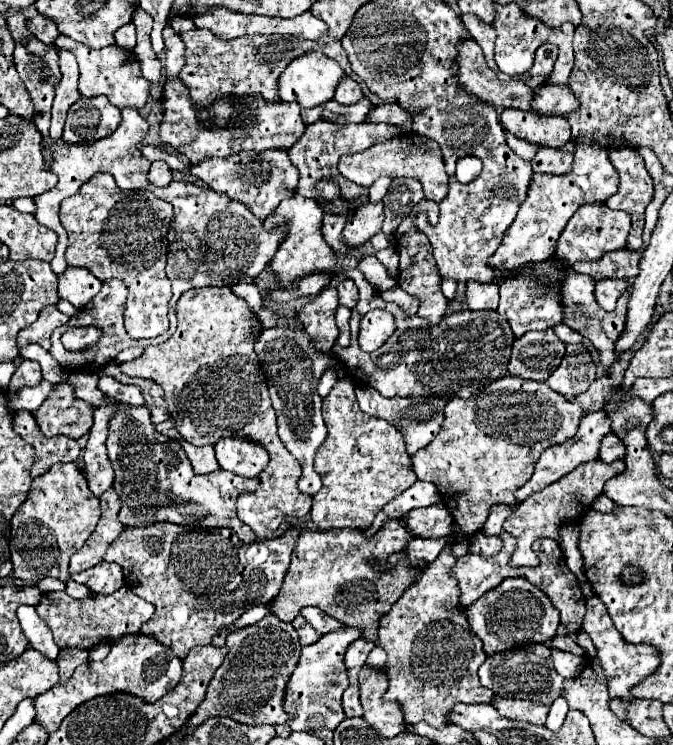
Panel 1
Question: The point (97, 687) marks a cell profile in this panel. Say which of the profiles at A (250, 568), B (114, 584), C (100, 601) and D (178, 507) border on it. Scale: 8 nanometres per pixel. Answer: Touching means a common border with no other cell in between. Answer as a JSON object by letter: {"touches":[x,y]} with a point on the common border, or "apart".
{"A":{"touches":[162,643]},"B":"apart","C":{"touches":[125,635]},"D":"apart"}

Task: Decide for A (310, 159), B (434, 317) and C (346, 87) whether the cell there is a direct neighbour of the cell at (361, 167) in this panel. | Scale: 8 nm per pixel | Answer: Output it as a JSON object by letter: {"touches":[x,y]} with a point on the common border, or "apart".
{"A":{"touches":[357,153]},"B":{"touches":[430,199]},"C":"apart"}

